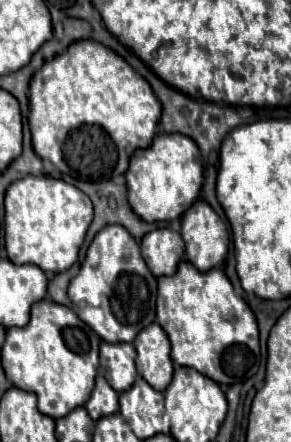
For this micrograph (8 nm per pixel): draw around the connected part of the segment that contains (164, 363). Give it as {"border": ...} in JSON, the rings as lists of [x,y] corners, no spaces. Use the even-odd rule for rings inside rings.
{"border":[[[152,322],[136,336],[134,348],[138,352],[138,374],[146,378],[146,382],[150,382],[154,390],[164,392],[174,372],[174,364],[170,360],[170,340],[166,338],[166,332],[156,322]]]}

